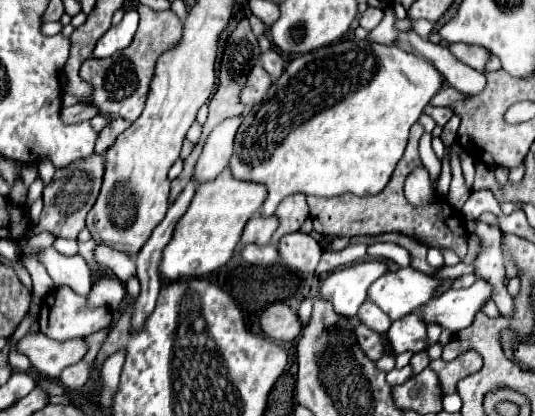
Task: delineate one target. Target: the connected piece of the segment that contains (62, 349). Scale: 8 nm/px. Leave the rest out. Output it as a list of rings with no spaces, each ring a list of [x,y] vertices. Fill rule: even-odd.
[[[39,330],[21,338],[17,342],[17,350],[25,354],[41,374],[57,380],[63,368],[79,362],[85,356],[87,346],[83,338],[57,342]]]

